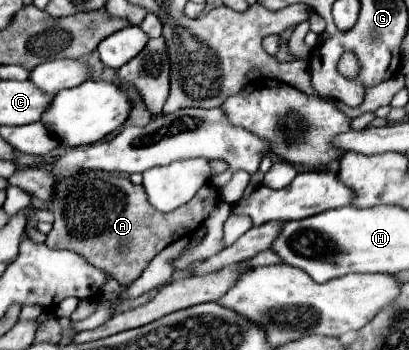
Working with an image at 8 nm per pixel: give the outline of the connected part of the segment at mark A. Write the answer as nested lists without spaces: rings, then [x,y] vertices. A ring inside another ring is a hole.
[[[54,164],[34,166],[56,174],[56,186],[48,210],[54,212],[52,232],[46,238],[46,246],[52,250],[74,250],[86,258],[92,266],[110,274],[120,286],[134,282],[150,260],[162,252],[174,238],[190,236],[210,214],[218,192],[212,186],[204,186],[198,194],[174,212],[158,212],[150,206],[144,186],[134,186],[128,178],[120,178],[104,170],[80,170],[72,176],[56,172]]]

